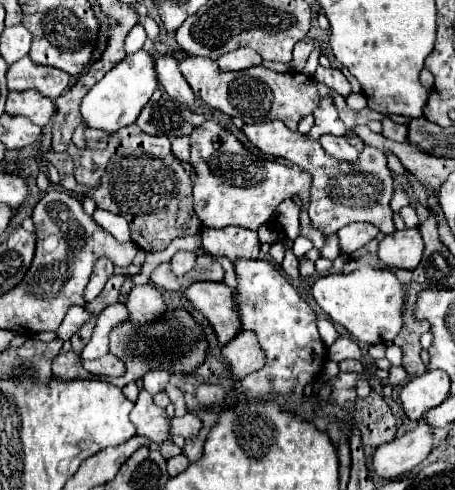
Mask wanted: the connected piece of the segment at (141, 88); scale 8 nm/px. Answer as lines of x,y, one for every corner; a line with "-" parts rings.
139,50
125,60
121,60
113,70
109,70
83,98
81,102
81,116
83,124
107,134
119,132
121,128
133,124
143,110
143,106
149,102
151,94
157,88
157,74
153,66
151,54

